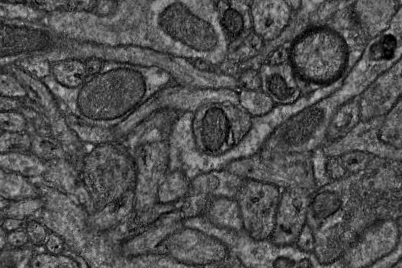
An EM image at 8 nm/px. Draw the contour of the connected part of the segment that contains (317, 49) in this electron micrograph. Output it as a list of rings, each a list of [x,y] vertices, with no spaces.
[[[314,33],[295,46],[293,59],[306,77],[313,80],[329,79],[342,62],[340,41],[330,33]]]

